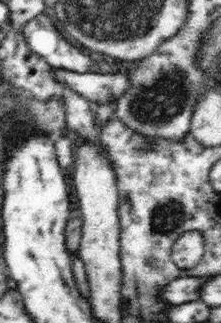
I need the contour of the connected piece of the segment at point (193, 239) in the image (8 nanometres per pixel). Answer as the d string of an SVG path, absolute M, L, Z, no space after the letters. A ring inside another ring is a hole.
M200 231L181 234L171 252L173 263L180 269L194 269L205 254L204 237Z

